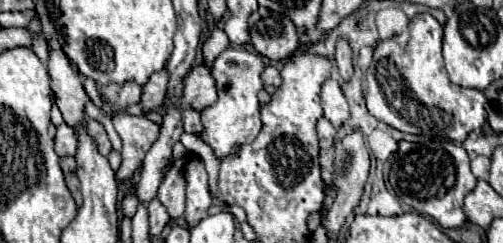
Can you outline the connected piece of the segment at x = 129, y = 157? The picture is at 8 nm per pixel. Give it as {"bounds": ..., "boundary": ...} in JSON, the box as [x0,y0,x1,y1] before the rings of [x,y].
{"bounds":[111,115,161,183],"boundary":[[[117,115],[111,121],[123,141],[123,163],[117,171],[117,179],[127,183],[133,179],[135,169],[141,165],[149,147],[157,141],[161,125],[147,117],[133,115]]]}

